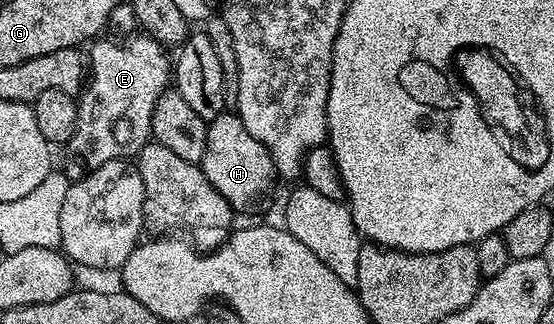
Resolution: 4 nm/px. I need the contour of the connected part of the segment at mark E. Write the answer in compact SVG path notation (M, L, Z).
M130 35L125 39L98 39L88 49L88 80L78 102L76 131L68 143L86 167L133 158L151 140L150 124L156 99L172 81L172 57L155 37Z

